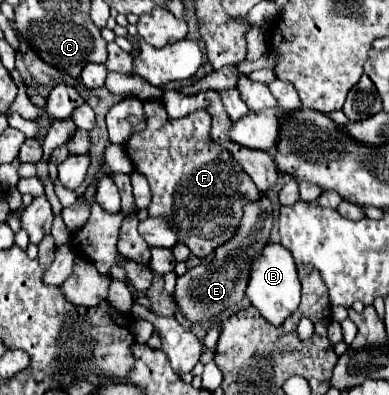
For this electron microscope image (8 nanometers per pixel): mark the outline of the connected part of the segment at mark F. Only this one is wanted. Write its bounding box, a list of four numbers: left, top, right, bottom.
[125,101,259,257]

